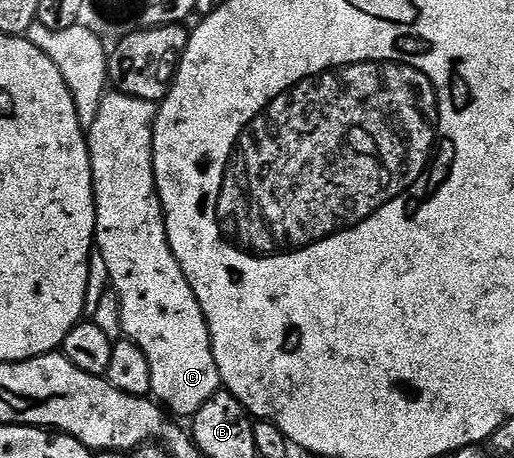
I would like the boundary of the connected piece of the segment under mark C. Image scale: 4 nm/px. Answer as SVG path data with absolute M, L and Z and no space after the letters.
M111 90L100 101L96 121L92 121L88 128L96 205L94 238L97 254L102 255L104 265L108 265L110 287L113 294L114 291L118 294L118 303L122 306L121 334L134 342L148 359L151 370L149 394L164 405L171 416L193 417L200 405L220 390L222 378L220 369L216 369L210 330L200 309L200 301L196 301L196 293L192 293L192 285L188 285L188 277L184 277L180 261L176 261L176 253L172 253L172 245L168 245L166 218L154 176L154 120L157 117L155 104L120 91Z

